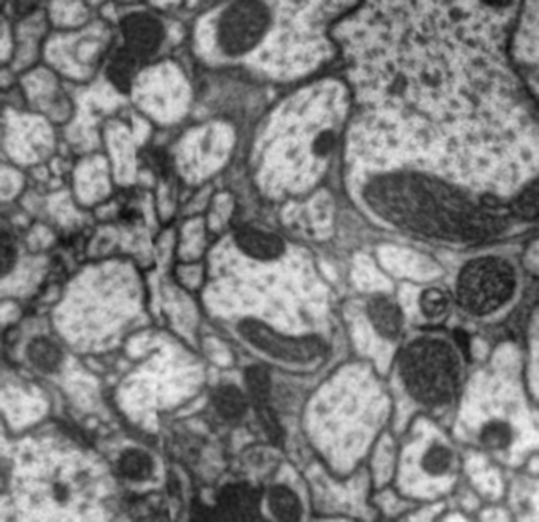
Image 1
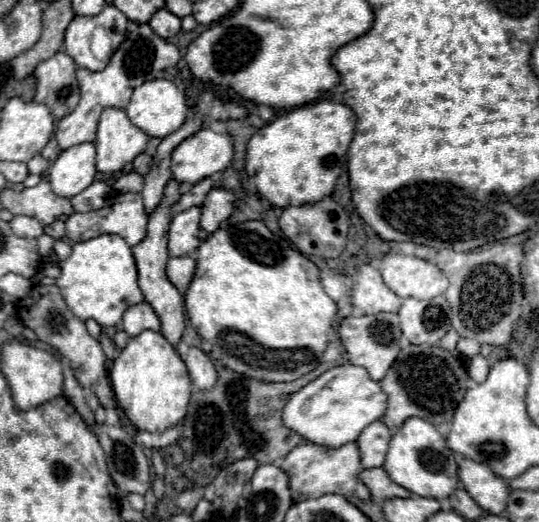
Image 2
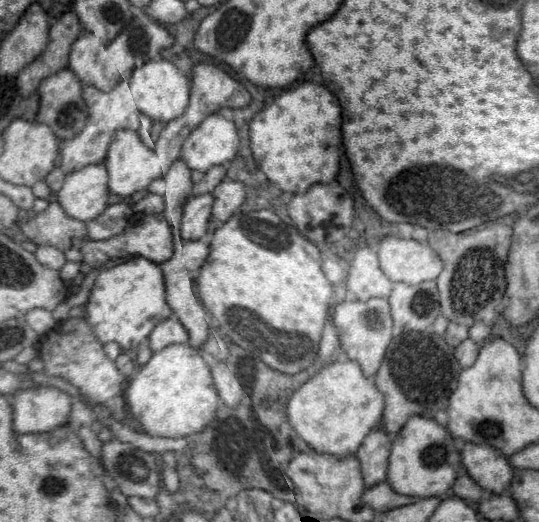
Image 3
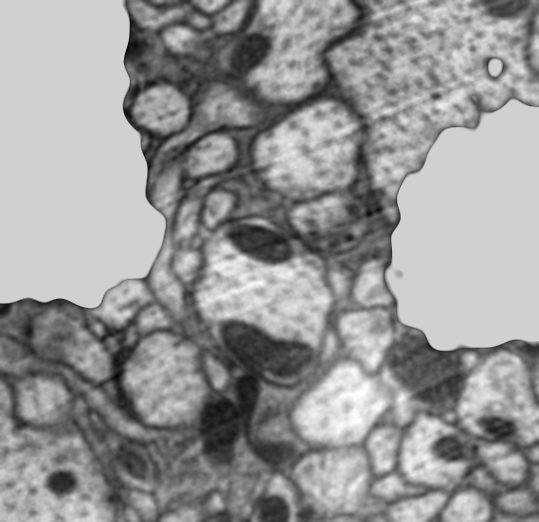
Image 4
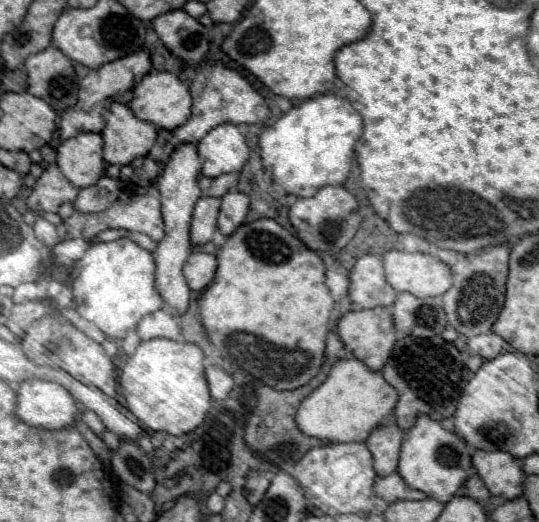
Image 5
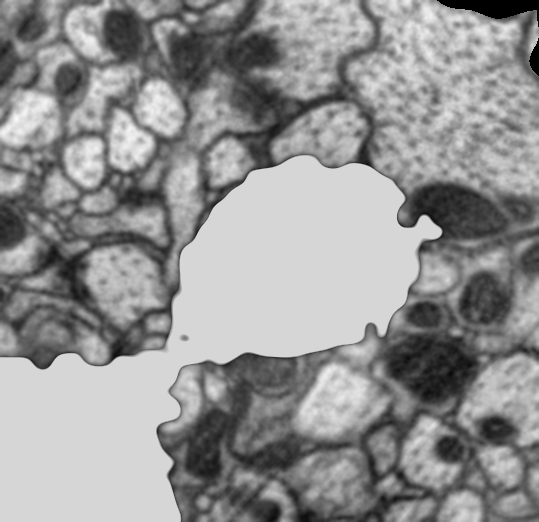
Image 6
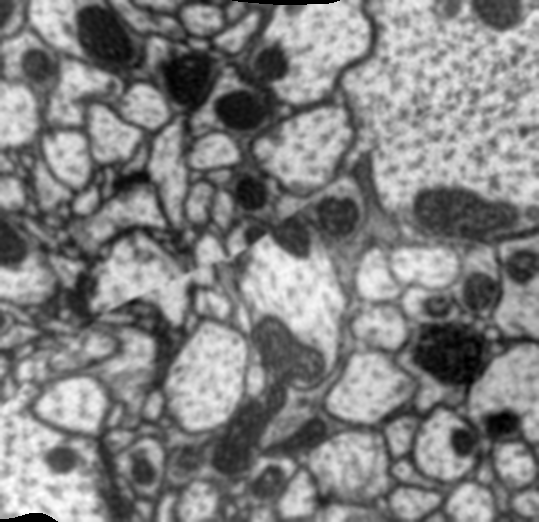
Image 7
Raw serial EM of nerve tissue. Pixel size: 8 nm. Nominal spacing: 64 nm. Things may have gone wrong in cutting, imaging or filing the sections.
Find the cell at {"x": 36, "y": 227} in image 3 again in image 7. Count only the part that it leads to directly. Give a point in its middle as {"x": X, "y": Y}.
{"x": 49, "y": 193}

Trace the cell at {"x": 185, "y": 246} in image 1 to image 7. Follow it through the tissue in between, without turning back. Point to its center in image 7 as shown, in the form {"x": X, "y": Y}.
{"x": 196, "y": 210}

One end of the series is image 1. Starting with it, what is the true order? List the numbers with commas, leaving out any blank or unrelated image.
1, 2, 3, 4, 5, 6, 7

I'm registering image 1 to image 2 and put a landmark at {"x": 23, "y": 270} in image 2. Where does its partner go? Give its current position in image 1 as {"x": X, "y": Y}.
{"x": 23, "y": 295}

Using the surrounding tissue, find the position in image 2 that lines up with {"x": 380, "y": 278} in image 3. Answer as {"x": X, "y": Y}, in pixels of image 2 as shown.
{"x": 388, "y": 294}

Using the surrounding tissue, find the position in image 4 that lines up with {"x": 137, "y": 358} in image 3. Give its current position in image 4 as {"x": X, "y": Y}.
{"x": 123, "y": 342}

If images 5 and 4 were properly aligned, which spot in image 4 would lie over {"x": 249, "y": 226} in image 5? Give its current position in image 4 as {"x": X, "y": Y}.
{"x": 238, "y": 222}

